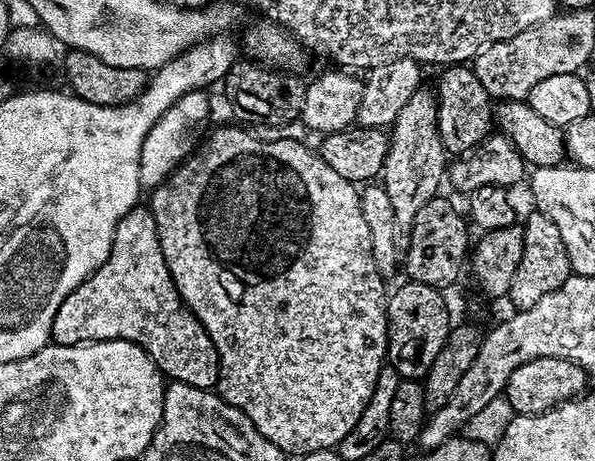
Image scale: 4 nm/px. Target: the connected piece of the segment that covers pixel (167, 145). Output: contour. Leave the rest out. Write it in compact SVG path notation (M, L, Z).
M194 90L181 96L162 116L149 128L145 140L141 144L141 160L139 161L139 184L144 191L150 192L169 177L183 162L195 153L201 139L208 133L207 121L211 118L211 102L203 90Z

